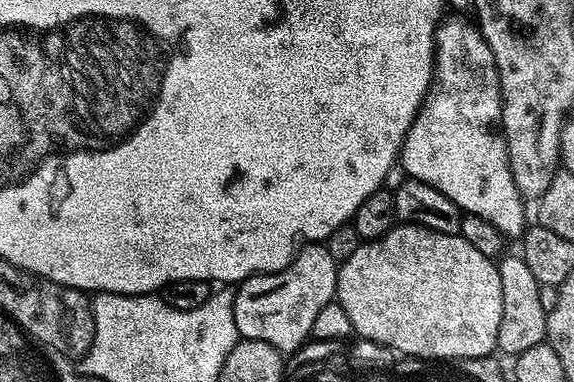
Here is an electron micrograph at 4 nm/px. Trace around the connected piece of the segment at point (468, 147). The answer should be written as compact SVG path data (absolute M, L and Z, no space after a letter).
M452 16L454 18L445 17L443 21L436 28L436 40L434 43L434 77L432 80L432 85L428 88L428 94L424 98L424 103L420 105L420 111L416 113L416 118L410 124L410 128L406 132L406 136L404 137L404 143L402 144L402 148L400 149L400 157L398 159L399 169L404 169L403 172L407 177L413 178L414 180L418 180L422 184L430 184L430 188L438 188L438 192L442 192L442 196L446 196L450 200L454 200L454 204L456 207L460 209L464 214L473 214L474 216L482 216L482 220L490 220L490 224L494 224L494 228L498 228L504 234L505 239L512 240L512 238L519 239L521 235L523 235L526 229L526 221L524 222L524 206L526 206L525 199L521 198L520 193L518 192L516 185L514 184L514 176L510 172L510 160L508 159L508 145L506 144L506 140L504 139L504 132L500 124L500 77L498 76L498 72L496 71L496 61L494 60L494 52L490 48L490 44L487 40L481 36L479 29L471 21L467 22L464 16Z

